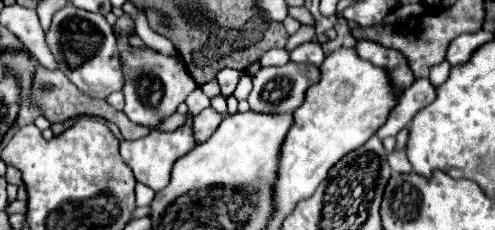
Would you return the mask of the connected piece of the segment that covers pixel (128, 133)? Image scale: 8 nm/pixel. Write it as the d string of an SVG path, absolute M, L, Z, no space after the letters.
M38 67L38 73L36 73L36 79L34 79L34 89L32 89L32 101L42 109L44 117L50 119L52 123L62 123L70 117L76 117L76 115L96 115L96 117L102 117L106 121L112 121L118 125L122 137L126 141L134 141L134 139L140 139L144 135L150 133L148 127L142 127L142 125L136 125L132 121L128 121L128 117L122 113L122 111L116 111L112 105L108 105L104 99L92 99L90 95L84 95L80 89L74 87L74 83L70 83L70 79L64 77L62 71L48 71L46 67Z

